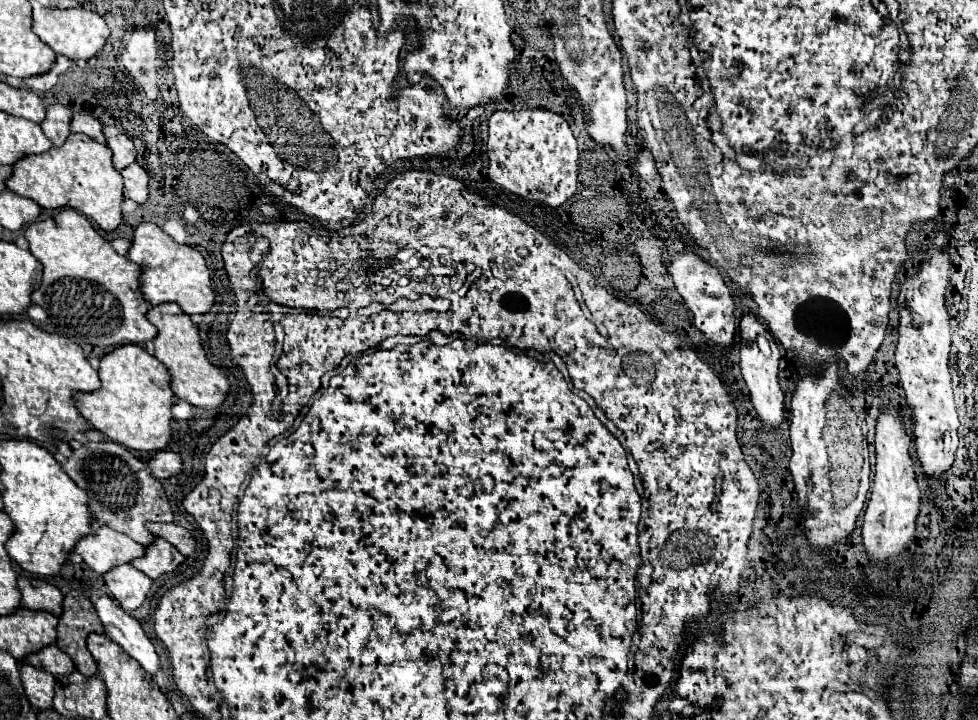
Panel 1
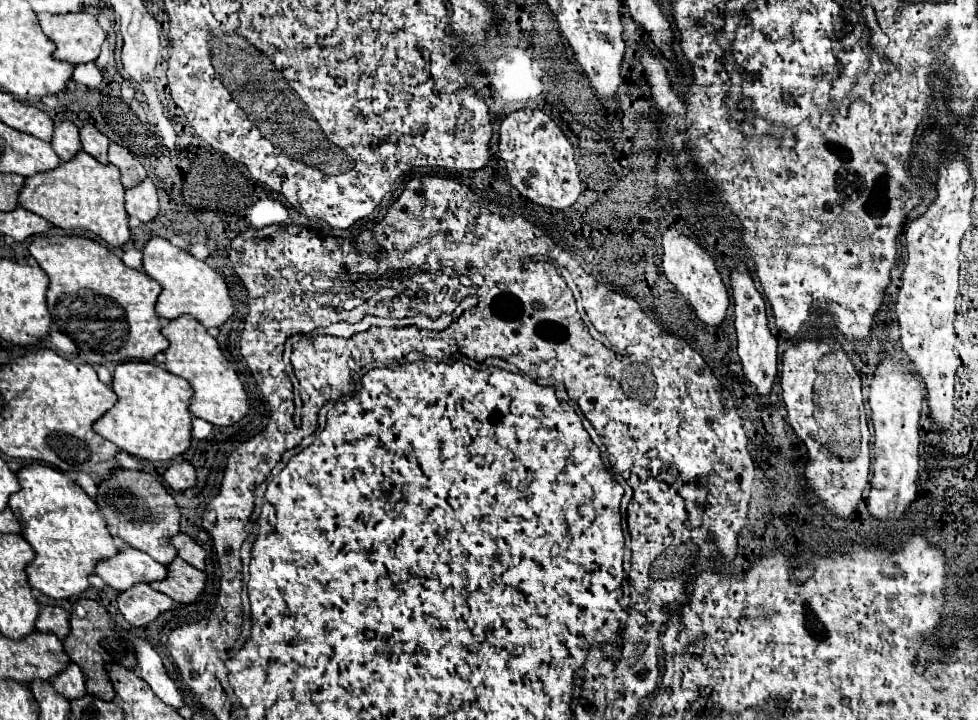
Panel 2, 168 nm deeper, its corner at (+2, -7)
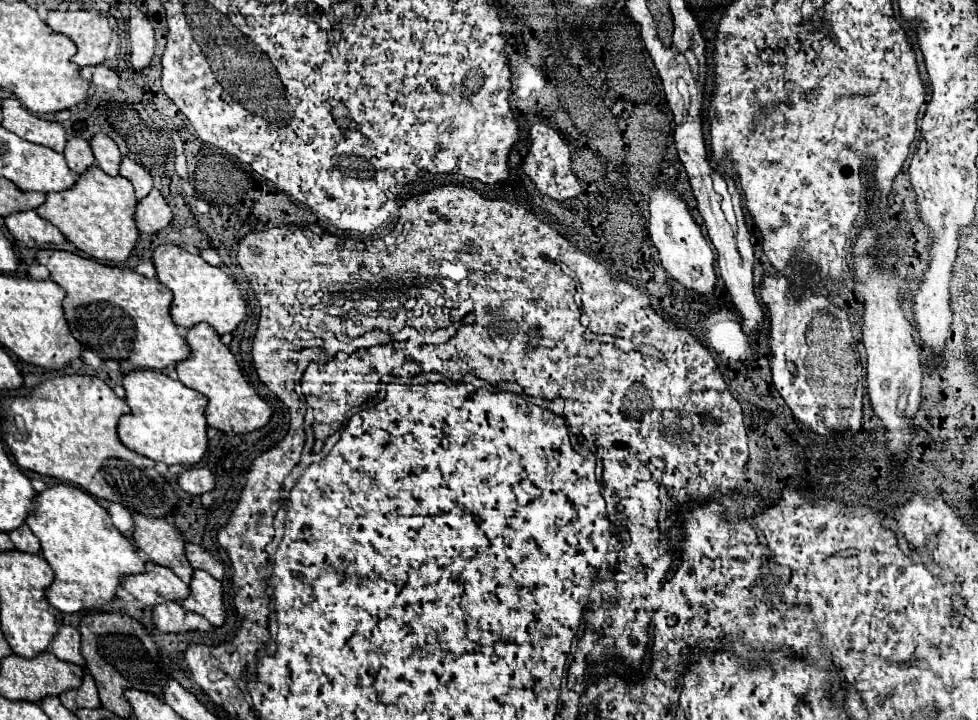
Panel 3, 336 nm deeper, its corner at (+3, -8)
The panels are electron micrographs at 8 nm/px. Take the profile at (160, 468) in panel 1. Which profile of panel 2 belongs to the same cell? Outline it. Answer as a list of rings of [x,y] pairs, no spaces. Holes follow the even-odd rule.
[[[186,461],[172,463],[164,473],[164,479],[174,491],[186,491],[196,485],[196,469]]]

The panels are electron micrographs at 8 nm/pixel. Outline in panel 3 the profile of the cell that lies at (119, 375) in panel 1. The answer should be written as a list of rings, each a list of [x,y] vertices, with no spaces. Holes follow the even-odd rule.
[[[133,370],[133,372],[125,374],[123,388],[125,388],[125,402],[131,408],[131,412],[123,414],[117,424],[117,436],[123,446],[127,446],[129,450],[133,450],[141,456],[147,456],[155,462],[163,462],[167,466],[171,466],[171,464],[193,466],[203,458],[203,454],[207,450],[207,434],[205,434],[207,422],[203,416],[207,398],[203,394],[187,388],[179,380],[171,380],[169,376],[165,376],[159,370]]]

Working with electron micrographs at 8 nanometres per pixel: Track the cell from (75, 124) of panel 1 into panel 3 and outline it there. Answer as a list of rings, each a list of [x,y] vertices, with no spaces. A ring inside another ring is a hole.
[[[103,132],[95,134],[91,140],[91,150],[95,156],[95,164],[107,172],[109,176],[117,176],[119,174],[119,162],[121,162],[121,152],[117,148],[117,144]]]

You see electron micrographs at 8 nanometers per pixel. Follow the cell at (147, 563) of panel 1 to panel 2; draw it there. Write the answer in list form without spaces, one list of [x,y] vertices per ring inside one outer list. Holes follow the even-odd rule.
[[[178,557],[168,567],[168,579],[160,583],[150,583],[150,587],[180,603],[198,603],[204,597],[206,575],[204,571],[198,571]]]

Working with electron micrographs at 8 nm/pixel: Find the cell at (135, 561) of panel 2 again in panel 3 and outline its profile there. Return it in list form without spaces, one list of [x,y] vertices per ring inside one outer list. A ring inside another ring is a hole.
[[[155,566],[153,570],[141,572],[141,576],[127,576],[123,588],[145,606],[175,602],[189,596],[189,586],[165,566]]]

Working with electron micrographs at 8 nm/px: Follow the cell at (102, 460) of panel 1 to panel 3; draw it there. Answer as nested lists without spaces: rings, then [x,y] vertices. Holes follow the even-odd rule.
[[[131,512],[133,518],[133,544],[143,550],[155,564],[173,570],[185,584],[191,580],[191,564],[185,558],[185,540],[177,526],[169,524],[165,518],[143,516]]]

